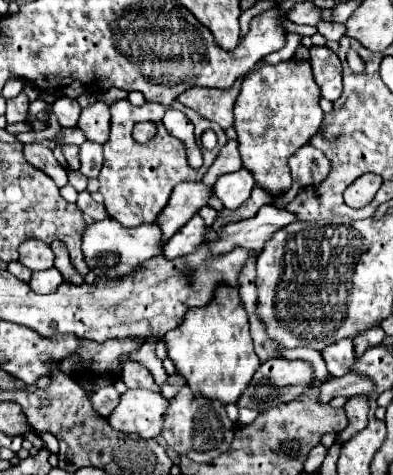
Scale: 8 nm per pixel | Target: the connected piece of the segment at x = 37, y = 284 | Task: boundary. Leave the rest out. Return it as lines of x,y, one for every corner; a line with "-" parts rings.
55,267
45,269
45,271
35,271
33,277
31,277
31,281
29,281
31,289
37,291
37,293
51,293
61,283
63,283
63,277
61,277
61,273

